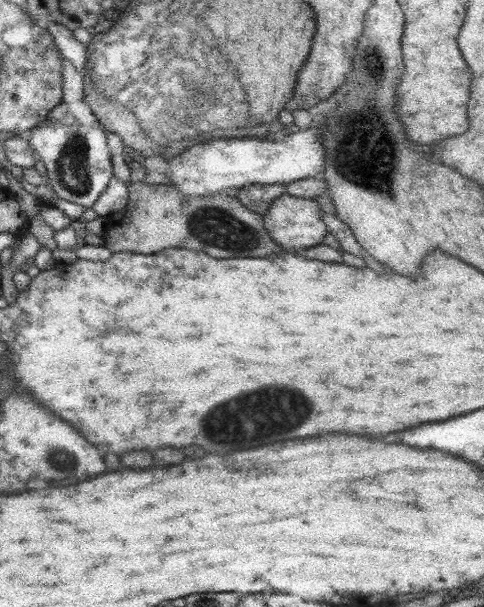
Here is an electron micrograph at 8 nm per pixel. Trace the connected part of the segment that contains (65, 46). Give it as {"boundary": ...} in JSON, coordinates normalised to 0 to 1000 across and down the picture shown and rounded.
{"boundary":[[[99,33],[95,49],[107,58],[122,89],[171,124],[182,76],[163,71],[151,61],[151,54],[126,40]]]}

